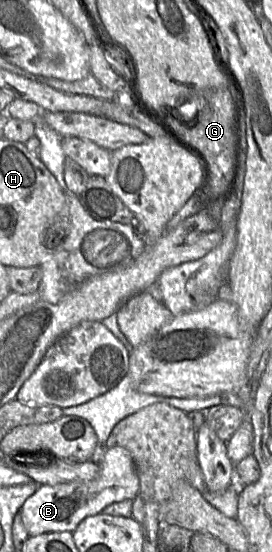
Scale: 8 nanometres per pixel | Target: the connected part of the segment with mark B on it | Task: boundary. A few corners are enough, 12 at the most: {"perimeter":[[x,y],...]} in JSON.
{"perimeter":[[123,447],[90,482],[39,485],[19,510],[29,536],[73,532],[140,482]]}

